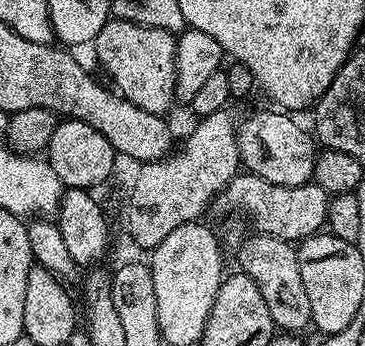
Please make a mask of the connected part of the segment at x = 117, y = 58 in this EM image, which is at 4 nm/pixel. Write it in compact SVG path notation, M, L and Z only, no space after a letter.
M117 18L107 20L100 34L96 34L92 41L92 49L98 55L103 70L110 75L109 83L128 102L157 116L166 116L170 103L175 103L176 100L177 45L173 32L140 26L136 22Z

